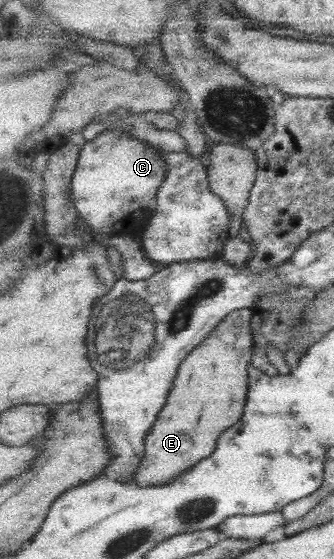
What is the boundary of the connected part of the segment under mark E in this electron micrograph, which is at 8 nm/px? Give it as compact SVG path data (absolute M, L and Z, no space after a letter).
M240 309L230 313L213 329L213 332L196 346L186 359L182 360L175 385L168 396L167 404L159 413L155 427L149 430L145 439L146 456L135 473L134 483L141 486L166 485L184 472L191 470L204 458L209 458L216 449L220 434L228 427L238 423L247 409L250 388L249 365L254 353L255 335L253 333L254 309Z

